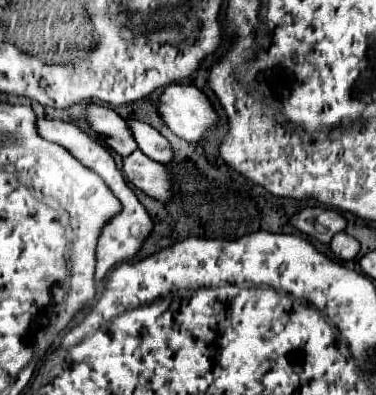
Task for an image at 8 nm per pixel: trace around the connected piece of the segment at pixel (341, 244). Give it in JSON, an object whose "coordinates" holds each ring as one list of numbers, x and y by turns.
{"coordinates":[[338,233,338,235,330,241,330,249,332,249,332,253,334,253,338,259,342,259,342,261,352,261,352,259,358,255,358,251,360,251,360,243,358,243,354,237,346,235,346,233]]}

